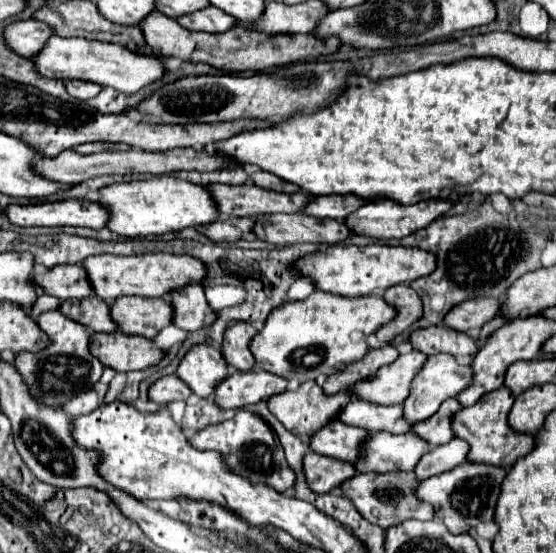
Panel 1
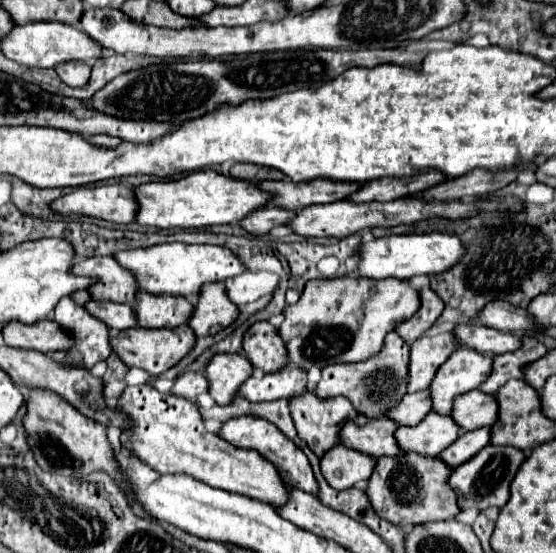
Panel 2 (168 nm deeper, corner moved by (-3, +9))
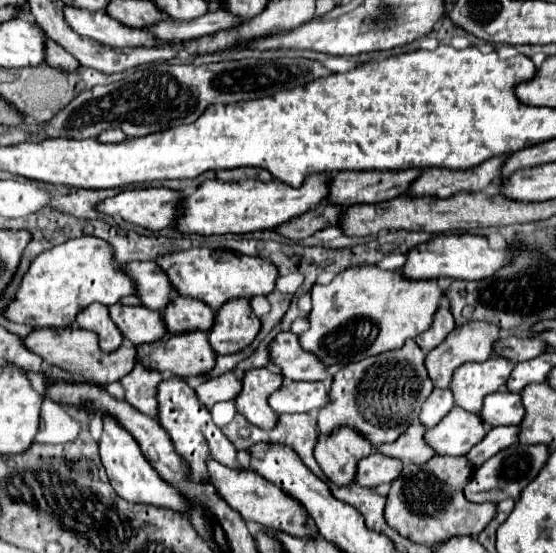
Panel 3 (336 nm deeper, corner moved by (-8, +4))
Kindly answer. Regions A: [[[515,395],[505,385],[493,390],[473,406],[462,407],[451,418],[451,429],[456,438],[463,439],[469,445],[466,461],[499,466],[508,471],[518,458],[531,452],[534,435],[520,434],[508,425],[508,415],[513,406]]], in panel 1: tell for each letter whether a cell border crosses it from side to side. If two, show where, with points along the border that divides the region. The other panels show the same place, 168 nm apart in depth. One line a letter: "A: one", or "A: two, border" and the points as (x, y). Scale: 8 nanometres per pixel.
A: one

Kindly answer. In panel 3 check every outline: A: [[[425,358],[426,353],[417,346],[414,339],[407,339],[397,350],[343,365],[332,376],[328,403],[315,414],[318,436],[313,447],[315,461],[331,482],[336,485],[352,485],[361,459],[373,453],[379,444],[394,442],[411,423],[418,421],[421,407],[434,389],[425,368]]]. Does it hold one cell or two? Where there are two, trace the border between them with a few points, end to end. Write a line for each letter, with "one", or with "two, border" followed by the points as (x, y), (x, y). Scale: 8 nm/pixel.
A: two, border (318, 433), (327, 433), (339, 425), (349, 425), (364, 436), (374, 448)

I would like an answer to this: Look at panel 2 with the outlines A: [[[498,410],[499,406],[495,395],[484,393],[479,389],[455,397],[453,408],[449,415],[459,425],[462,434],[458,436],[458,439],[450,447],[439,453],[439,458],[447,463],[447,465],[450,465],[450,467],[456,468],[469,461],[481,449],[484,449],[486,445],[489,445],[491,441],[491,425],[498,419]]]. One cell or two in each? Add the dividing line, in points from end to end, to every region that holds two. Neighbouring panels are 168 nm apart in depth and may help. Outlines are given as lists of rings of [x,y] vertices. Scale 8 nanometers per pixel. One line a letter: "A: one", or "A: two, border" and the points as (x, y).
A: two, border (490, 426), (479, 426), (474, 430), (462, 433)

